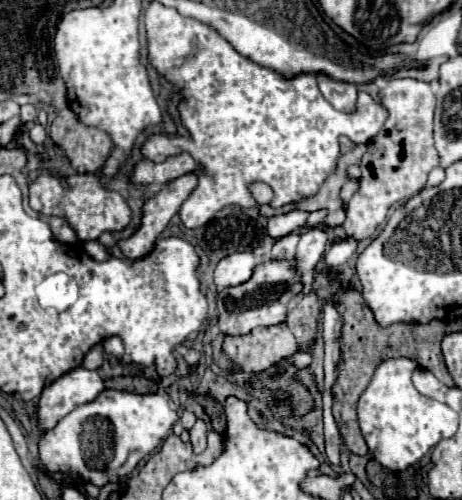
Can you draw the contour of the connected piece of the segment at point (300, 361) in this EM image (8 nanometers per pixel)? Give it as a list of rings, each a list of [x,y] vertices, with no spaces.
[[[297,351],[293,357],[289,357],[287,361],[279,363],[279,365],[295,365],[295,367],[309,367],[311,363],[311,353],[309,351]]]

